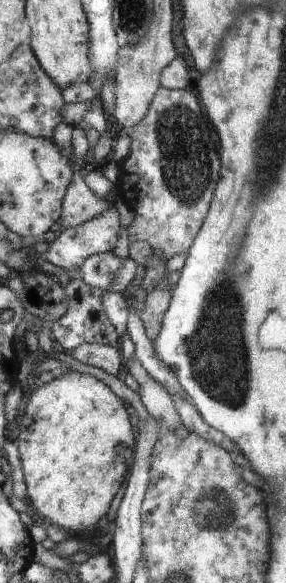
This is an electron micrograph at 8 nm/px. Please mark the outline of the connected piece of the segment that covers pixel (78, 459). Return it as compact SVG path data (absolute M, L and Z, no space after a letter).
M70 369L34 388L31 398L23 405L18 425L20 434L16 444L20 449L27 496L37 514L46 524L58 526L66 532L85 532L93 528L103 516L107 516L111 500L129 472L135 440L123 402L103 381Z

